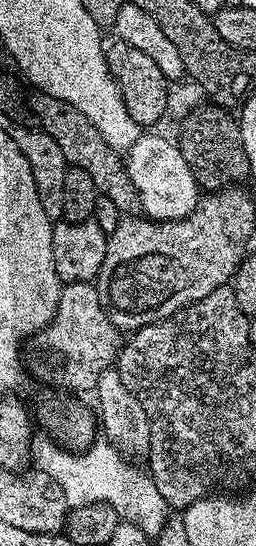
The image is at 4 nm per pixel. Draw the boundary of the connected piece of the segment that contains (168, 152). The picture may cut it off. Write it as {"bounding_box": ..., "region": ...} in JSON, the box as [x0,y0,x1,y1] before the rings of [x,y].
{"bounding_box":[124,134,199,220],"region":[[[143,134],[124,153],[125,169],[137,191],[137,203],[140,211],[148,219],[181,220],[189,216],[199,199],[199,185],[187,158],[183,158],[180,147],[165,136]]]}

